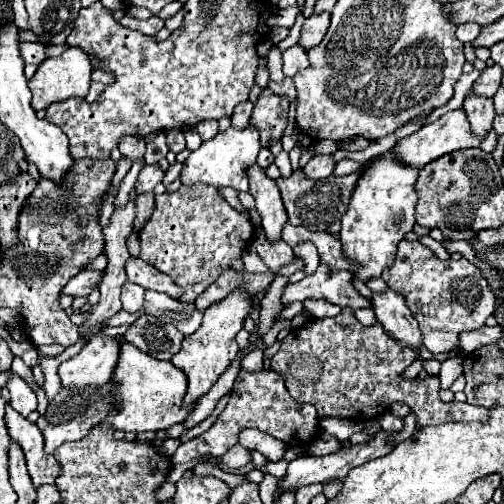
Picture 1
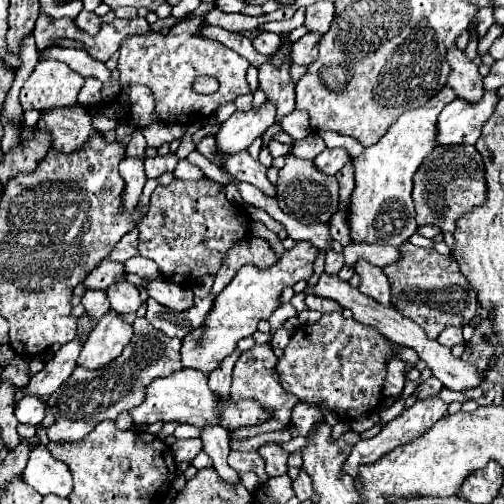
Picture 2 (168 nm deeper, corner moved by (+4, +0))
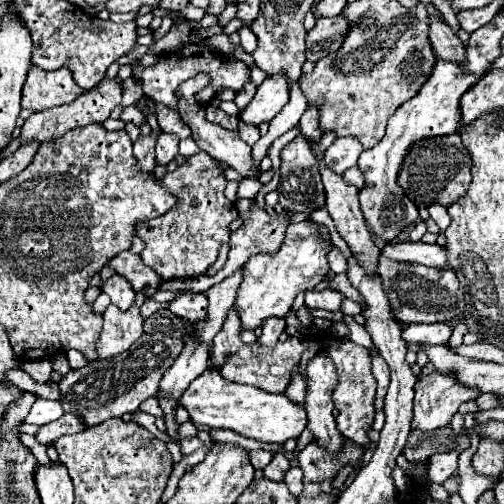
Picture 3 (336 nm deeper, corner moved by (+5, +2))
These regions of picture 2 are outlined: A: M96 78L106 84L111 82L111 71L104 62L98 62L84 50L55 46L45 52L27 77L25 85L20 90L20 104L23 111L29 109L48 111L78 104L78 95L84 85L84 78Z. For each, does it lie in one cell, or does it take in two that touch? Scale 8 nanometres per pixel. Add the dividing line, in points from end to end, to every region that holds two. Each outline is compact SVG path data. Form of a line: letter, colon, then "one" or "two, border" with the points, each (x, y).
A: two, border (44, 57), (47, 59), (59, 59), (67, 63), (83, 79)

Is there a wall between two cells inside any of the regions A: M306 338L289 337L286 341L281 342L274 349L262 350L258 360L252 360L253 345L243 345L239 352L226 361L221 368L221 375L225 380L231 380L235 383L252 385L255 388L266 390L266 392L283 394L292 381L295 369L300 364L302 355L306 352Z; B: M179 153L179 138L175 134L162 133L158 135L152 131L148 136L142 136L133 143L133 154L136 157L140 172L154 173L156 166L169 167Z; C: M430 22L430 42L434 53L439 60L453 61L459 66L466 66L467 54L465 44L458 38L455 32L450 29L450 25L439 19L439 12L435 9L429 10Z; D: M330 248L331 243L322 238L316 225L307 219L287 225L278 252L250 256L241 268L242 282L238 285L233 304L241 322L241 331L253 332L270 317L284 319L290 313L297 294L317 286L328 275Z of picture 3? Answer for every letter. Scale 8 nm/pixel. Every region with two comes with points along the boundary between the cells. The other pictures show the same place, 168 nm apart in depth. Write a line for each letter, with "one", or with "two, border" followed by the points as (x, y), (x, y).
A: one
B: two, border (157, 134), (154, 145), (154, 162), (156, 165)
C: one
D: one

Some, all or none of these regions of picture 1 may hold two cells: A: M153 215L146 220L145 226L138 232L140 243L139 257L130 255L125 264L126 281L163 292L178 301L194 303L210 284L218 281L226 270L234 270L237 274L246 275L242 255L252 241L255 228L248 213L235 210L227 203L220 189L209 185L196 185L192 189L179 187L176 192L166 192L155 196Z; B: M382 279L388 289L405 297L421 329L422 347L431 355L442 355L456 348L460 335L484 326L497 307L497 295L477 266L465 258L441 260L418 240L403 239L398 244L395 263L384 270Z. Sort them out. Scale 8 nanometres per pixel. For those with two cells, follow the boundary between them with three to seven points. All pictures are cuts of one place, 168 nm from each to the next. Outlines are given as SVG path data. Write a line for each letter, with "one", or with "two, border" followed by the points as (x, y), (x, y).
A: two, border (137, 257), (145, 259), (171, 278), (181, 291), (178, 299)
B: one

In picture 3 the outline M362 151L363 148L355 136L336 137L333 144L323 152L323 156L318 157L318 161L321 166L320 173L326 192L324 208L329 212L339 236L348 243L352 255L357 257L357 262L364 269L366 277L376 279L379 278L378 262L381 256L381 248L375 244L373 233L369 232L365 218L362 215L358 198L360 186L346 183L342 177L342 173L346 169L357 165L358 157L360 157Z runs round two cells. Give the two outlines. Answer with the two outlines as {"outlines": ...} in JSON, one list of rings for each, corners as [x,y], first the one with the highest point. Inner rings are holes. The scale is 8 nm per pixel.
{"outlines":[[[[355,136],[336,137],[333,144],[323,152],[322,159],[329,170],[342,175],[346,169],[357,165],[362,151],[363,148]]],[[[318,157],[320,163],[320,173],[324,189],[326,192],[325,209],[330,214],[333,220],[336,231],[342,237],[352,252],[354,257],[357,257],[357,262],[364,269],[366,277],[373,279],[379,278],[378,262],[381,256],[381,248],[378,247],[373,240],[373,233],[369,232],[364,216],[362,215],[358,191],[360,186],[346,183],[342,175],[335,174],[332,170],[324,165],[322,157]]]]}

